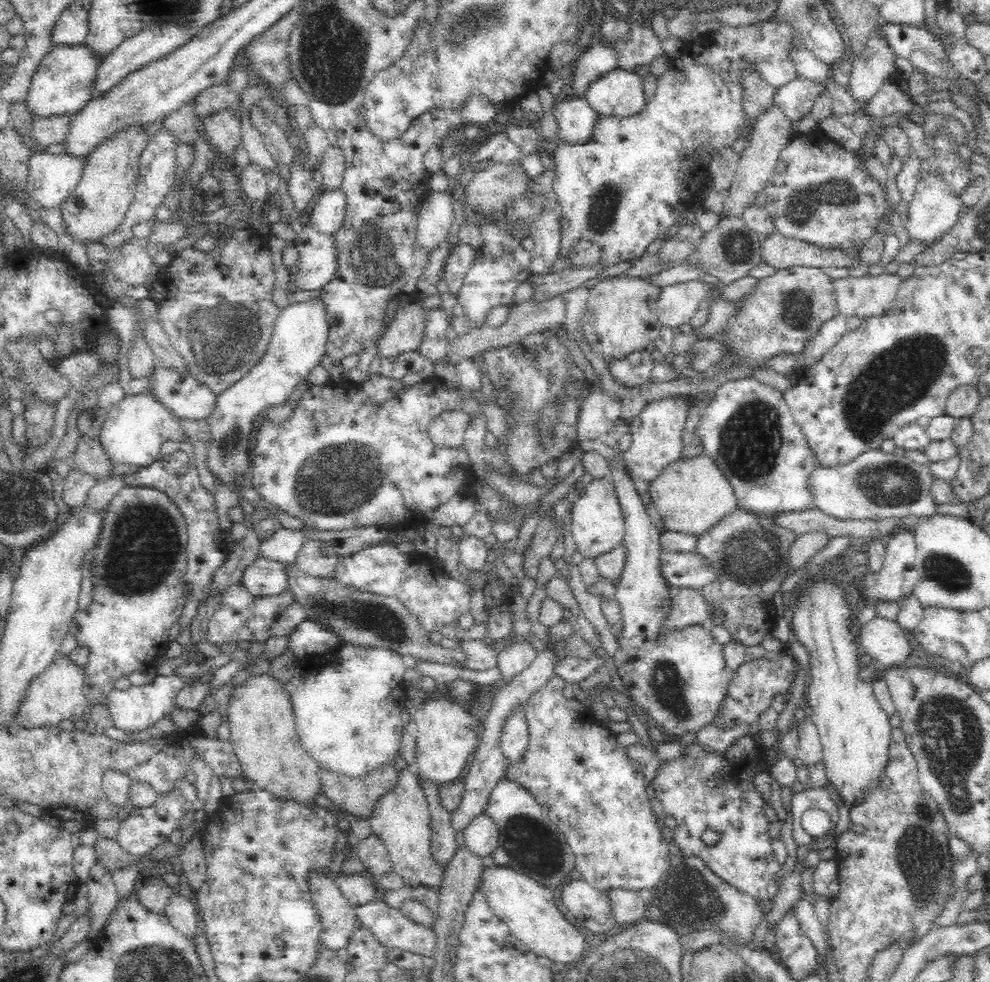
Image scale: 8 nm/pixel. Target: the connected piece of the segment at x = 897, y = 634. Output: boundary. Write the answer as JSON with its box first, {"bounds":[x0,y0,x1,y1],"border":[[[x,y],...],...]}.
{"bounds":[856,617,912,667],"border":[[[874,617],[856,632],[856,643],[869,661],[878,660],[885,667],[900,665],[912,656],[906,631],[897,622]]]}

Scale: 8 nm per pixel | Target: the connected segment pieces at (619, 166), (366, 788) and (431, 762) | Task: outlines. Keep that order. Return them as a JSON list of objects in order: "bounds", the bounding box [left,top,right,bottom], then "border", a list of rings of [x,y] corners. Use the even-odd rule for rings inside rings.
[{"bounds":[548,20,799,270],"border":[[[720,20],[718,28],[695,38],[692,42],[683,42],[682,50],[678,58],[670,59],[668,69],[657,78],[657,88],[652,94],[652,98],[646,102],[644,108],[631,117],[616,117],[616,116],[601,116],[598,120],[596,129],[592,135],[592,140],[588,140],[586,144],[561,144],[550,142],[552,146],[548,148],[556,148],[556,150],[548,150],[553,155],[554,167],[556,169],[556,178],[553,182],[553,191],[556,193],[558,207],[561,211],[561,219],[559,220],[559,227],[561,230],[559,249],[557,250],[557,258],[564,260],[568,264],[567,268],[597,268],[597,270],[604,270],[604,268],[612,268],[624,264],[624,262],[637,261],[641,256],[646,254],[646,248],[650,242],[654,242],[658,236],[663,234],[667,228],[673,224],[681,223],[679,216],[683,215],[698,202],[701,192],[707,186],[711,178],[709,173],[709,164],[712,156],[716,154],[718,148],[726,148],[732,146],[738,136],[742,136],[746,132],[746,119],[743,113],[742,96],[744,87],[742,87],[742,72],[746,70],[753,70],[759,78],[767,82],[775,89],[782,88],[784,84],[796,80],[799,74],[796,70],[796,65],[790,57],[790,48],[792,48],[792,38],[795,36],[795,30],[788,21],[776,20],[760,20],[754,24],[746,26],[730,26],[728,22]]]},{"bounds":[317,765,397,819],"border":[[[384,765],[357,777],[330,772],[324,767],[317,770],[321,794],[336,807],[362,819],[369,819],[376,801],[394,786],[397,770]]]},{"bounds":[411,697,482,788],"border":[[[442,697],[427,699],[424,706],[411,716],[416,723],[415,771],[423,784],[431,782],[438,788],[452,784],[466,772],[468,758],[479,744],[482,725],[477,717],[466,711],[464,704]]]}]

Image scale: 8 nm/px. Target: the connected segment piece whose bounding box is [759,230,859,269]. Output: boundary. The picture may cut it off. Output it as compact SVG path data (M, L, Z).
M777 230L763 237L759 244L761 263L773 269L801 267L848 267L852 269L859 254L845 254L839 250L824 250L809 242L785 237Z

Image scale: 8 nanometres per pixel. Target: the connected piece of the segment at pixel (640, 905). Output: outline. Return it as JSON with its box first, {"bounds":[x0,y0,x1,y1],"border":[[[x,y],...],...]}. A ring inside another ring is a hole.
{"bounds":[608,889,647,927],"border":[[[616,889],[608,891],[611,900],[612,916],[618,927],[633,924],[644,916],[647,905],[637,891]]]}

